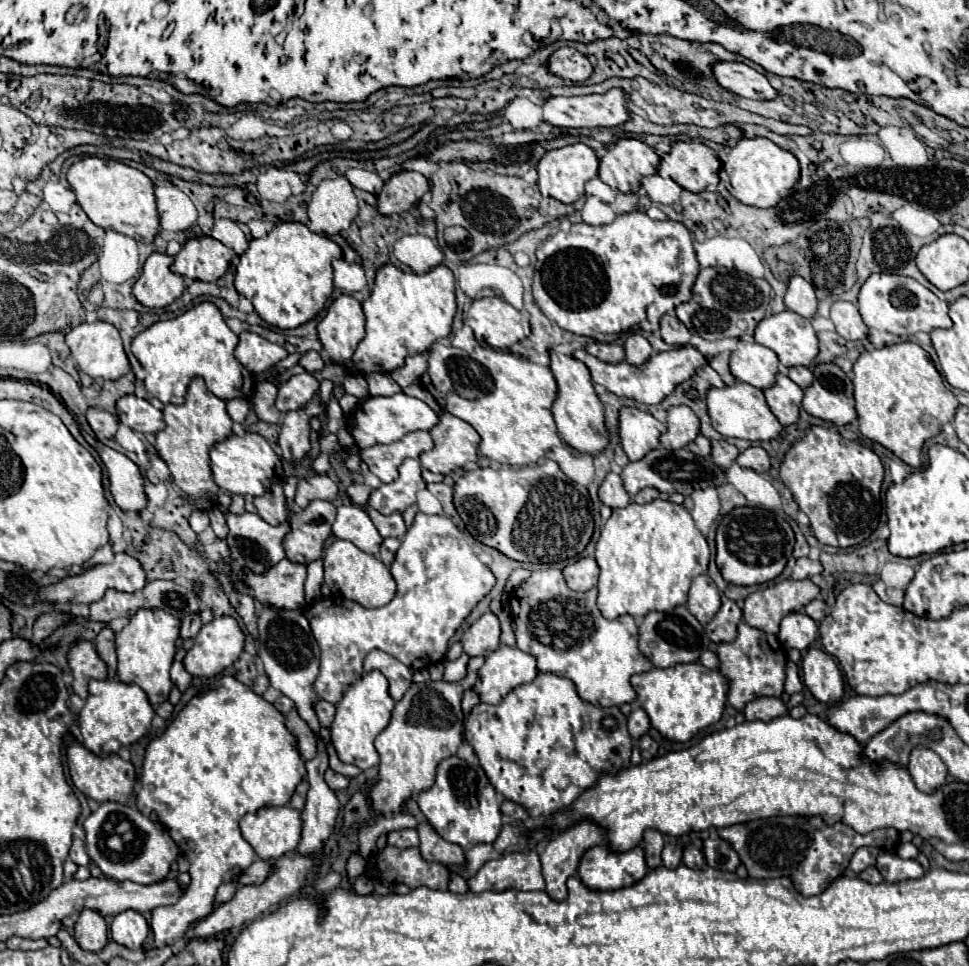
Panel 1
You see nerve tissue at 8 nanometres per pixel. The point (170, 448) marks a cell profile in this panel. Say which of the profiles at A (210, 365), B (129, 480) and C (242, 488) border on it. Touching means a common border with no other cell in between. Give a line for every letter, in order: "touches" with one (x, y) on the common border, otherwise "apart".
A: touches (205, 386)
B: apart
C: touches (210, 460)

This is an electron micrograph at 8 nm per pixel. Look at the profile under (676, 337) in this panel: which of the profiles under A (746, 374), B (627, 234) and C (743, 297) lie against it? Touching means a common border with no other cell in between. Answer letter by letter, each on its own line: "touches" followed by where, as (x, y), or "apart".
A: apart
B: touches (660, 320)
C: touches (682, 322)

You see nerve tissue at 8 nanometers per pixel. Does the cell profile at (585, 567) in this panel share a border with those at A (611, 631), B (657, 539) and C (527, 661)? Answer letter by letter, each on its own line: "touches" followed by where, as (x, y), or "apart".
A: touches (572, 588)
B: touches (599, 571)
C: apart

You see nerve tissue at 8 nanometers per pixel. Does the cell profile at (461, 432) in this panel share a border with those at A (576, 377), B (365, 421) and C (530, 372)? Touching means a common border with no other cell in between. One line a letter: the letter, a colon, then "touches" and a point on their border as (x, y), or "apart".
A: apart
B: touches (437, 423)
C: touches (469, 424)

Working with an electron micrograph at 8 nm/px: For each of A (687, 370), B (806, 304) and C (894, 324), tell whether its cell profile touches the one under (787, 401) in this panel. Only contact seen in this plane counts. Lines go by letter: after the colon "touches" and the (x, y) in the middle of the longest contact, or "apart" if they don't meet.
A: apart
B: apart
C: apart

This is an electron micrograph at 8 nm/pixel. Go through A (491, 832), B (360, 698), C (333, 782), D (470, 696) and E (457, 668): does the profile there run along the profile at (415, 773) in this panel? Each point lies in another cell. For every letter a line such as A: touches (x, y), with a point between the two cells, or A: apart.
A: touches (436, 772)
B: touches (379, 733)
C: apart
D: touches (461, 701)
E: touches (462, 678)

